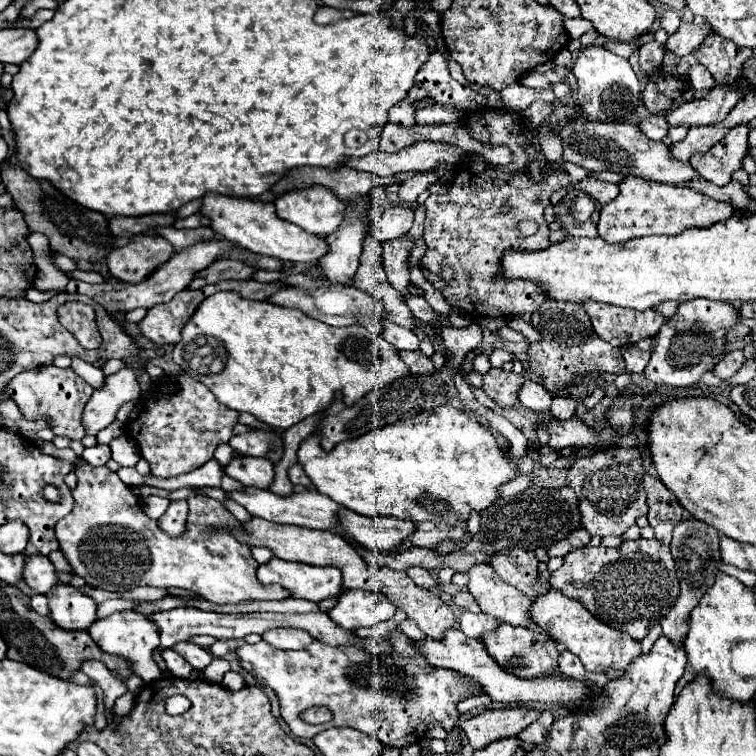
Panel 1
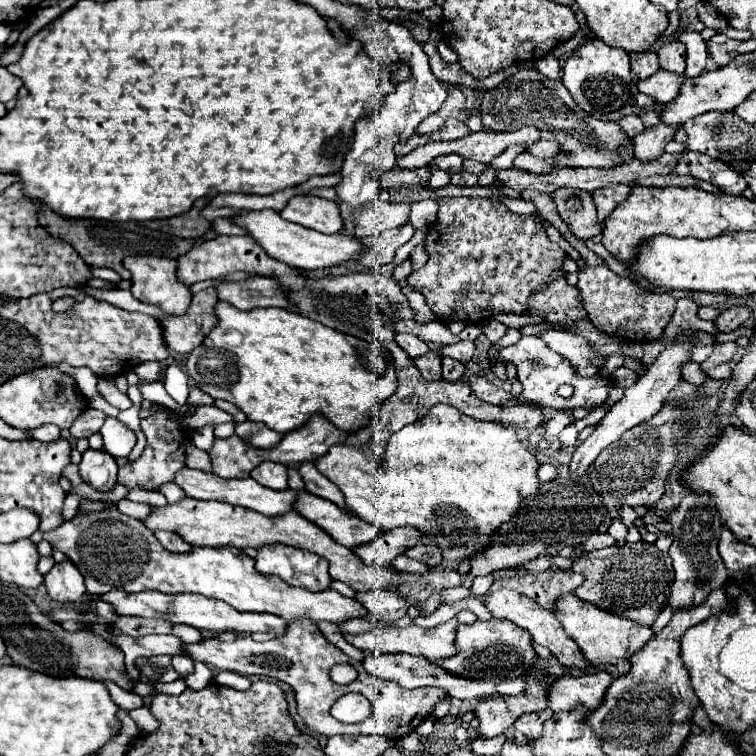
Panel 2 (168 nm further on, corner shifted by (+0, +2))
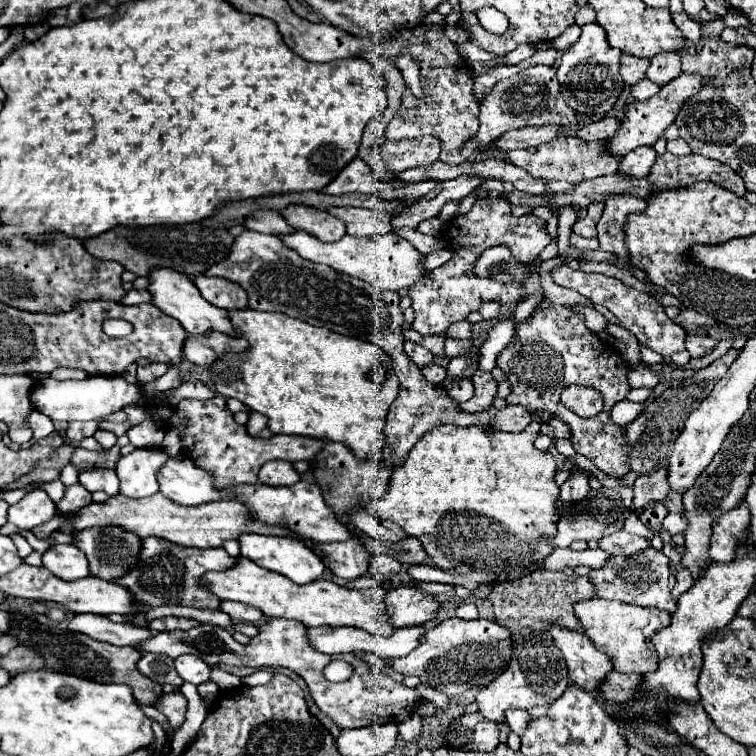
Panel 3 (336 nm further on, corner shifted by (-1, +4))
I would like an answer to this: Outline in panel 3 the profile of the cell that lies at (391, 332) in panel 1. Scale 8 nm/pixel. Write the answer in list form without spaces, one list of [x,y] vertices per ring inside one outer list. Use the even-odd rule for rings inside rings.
[[[404,341],[404,351],[406,351],[406,355],[422,369],[424,365],[430,365],[432,361],[434,361],[434,355],[426,349],[426,347],[422,347],[422,345],[416,345],[416,343],[412,343],[412,341]]]

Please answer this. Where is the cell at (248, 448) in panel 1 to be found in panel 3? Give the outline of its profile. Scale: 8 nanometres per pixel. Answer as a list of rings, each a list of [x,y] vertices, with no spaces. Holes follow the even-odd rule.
[[[250,413],[250,421],[246,423],[246,429],[248,429],[248,433],[250,435],[254,435],[254,437],[262,437],[262,439],[268,439],[272,433],[268,431],[268,427],[266,427],[266,417],[262,417],[260,413]]]

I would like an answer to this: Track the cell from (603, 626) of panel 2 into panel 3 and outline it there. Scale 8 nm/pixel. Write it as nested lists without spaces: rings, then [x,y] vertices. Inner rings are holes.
[[[590,599],[580,601],[576,607],[576,617],[584,625],[584,633],[590,637],[590,641],[604,651],[612,663],[614,669],[620,673],[648,673],[658,667],[658,655],[654,655],[652,637],[670,625],[672,617],[666,611],[660,609],[646,609],[646,607],[634,607],[620,601],[606,601],[606,599]]]

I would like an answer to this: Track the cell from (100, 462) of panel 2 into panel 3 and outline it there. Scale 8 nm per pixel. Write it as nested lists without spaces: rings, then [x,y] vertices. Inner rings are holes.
[[[88,469],[80,473],[80,483],[90,491],[104,491],[108,495],[118,495],[118,477],[110,469]]]

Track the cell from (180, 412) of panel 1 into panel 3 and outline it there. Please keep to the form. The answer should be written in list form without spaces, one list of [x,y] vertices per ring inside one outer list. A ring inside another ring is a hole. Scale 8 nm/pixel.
[[[134,449],[130,455],[122,457],[116,467],[120,479],[120,495],[142,499],[158,493],[158,469],[166,463],[166,453],[162,449]]]

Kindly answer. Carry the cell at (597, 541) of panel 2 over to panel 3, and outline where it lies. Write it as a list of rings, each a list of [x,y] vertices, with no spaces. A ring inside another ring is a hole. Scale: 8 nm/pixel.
[[[618,531],[614,535],[608,535],[604,539],[600,539],[600,549],[604,549],[610,555],[624,555],[624,557],[632,557],[638,551],[644,551],[652,547],[650,539],[646,537],[638,537],[626,531]]]

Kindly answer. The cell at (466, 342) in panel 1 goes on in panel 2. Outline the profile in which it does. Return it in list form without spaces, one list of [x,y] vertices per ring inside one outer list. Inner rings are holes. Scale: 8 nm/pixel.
[[[443,357],[441,359],[443,363],[443,379],[445,381],[459,381],[463,371],[465,371],[465,365],[457,359],[451,359],[451,357]]]

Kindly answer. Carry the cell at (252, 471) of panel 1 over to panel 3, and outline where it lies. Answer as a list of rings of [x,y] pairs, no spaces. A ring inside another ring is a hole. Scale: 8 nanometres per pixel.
[[[270,461],[270,463],[266,463],[260,469],[258,479],[264,485],[282,487],[282,485],[294,485],[294,483],[298,483],[300,475],[294,471],[292,463],[288,463],[288,461]]]

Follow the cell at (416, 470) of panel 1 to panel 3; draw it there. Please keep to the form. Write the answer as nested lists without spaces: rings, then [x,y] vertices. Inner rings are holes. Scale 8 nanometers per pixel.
[[[532,421],[524,431],[520,433],[506,433],[506,431],[486,431],[486,429],[478,429],[478,427],[456,427],[456,425],[440,425],[434,427],[430,433],[426,433],[408,453],[408,459],[402,467],[394,469],[394,475],[390,479],[390,489],[388,493],[372,503],[366,503],[366,511],[374,517],[380,519],[390,519],[394,523],[398,523],[410,537],[416,537],[424,551],[430,555],[430,559],[434,561],[436,567],[450,571],[456,569],[458,565],[468,565],[472,571],[486,571],[492,573],[498,581],[512,581],[512,579],[520,579],[532,571],[536,571],[536,567],[554,551],[554,547],[546,541],[548,537],[556,535],[556,523],[560,519],[558,509],[556,509],[556,501],[558,501],[558,493],[560,487],[554,481],[556,475],[556,459],[550,451],[540,451],[534,447],[534,439],[540,435],[540,425],[542,421]]]

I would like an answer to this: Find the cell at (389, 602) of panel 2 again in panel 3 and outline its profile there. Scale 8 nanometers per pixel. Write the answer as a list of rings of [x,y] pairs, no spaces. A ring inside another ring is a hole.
[[[400,586],[390,589],[386,598],[386,611],[389,621],[395,628],[426,625],[438,619],[440,599],[420,591],[416,587]]]

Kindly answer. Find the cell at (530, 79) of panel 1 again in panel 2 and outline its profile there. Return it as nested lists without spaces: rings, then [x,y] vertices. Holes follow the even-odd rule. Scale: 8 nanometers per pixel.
[[[547,55],[547,57],[539,59],[539,61],[535,63],[535,69],[537,69],[541,75],[545,75],[547,79],[557,79],[559,73],[561,73],[561,65],[559,65],[559,61],[557,61],[553,55]]]

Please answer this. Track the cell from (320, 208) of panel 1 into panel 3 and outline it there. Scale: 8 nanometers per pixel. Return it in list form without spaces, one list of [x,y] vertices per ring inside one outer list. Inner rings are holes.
[[[290,205],[282,211],[282,215],[292,229],[306,231],[316,239],[322,239],[322,243],[334,243],[340,241],[342,235],[346,235],[346,225],[322,209]]]

